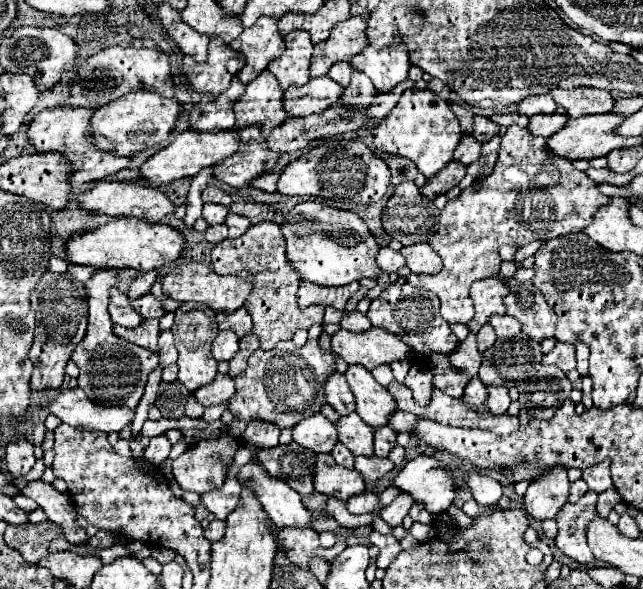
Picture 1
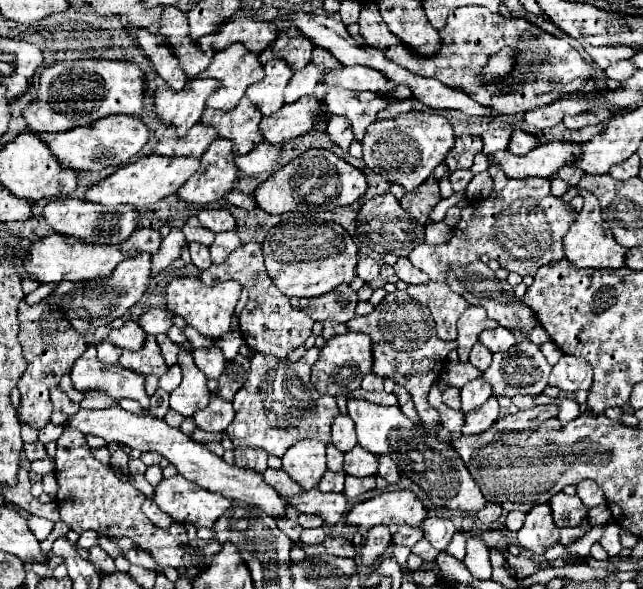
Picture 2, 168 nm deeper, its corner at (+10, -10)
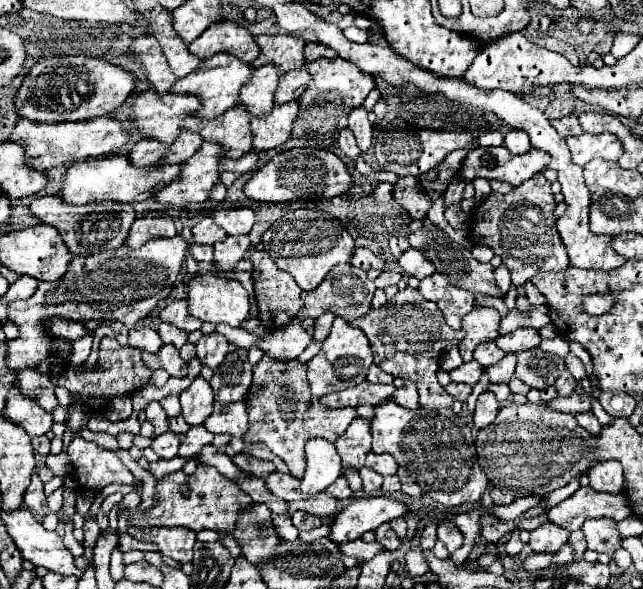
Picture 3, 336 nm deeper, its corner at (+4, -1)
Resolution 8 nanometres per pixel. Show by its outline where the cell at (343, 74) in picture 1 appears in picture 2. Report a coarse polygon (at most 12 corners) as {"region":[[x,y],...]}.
{"region":[[330,88],[328,112],[352,124],[362,142],[368,124],[388,102],[374,92]]}

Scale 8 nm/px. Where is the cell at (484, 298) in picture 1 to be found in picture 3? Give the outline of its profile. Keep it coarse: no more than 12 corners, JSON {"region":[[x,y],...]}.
{"region":[[474,307],[462,319],[458,345],[470,361],[478,343],[496,339],[500,313]]}

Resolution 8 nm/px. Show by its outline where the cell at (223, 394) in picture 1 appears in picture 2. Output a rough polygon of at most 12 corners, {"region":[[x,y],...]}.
{"region":[[212,396],[204,410],[194,414],[198,428],[226,432],[234,420],[230,402]]}

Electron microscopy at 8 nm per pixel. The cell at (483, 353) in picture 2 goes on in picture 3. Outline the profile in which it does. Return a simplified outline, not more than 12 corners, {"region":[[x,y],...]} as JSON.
{"region":[[486,341],[474,349],[474,359],[482,367],[498,363],[506,353]]}

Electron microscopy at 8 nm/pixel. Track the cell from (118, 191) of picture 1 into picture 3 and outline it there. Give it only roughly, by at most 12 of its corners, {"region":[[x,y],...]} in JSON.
{"region":[[36,197],[30,213],[54,225],[76,255],[124,245],[130,203],[70,205]]}

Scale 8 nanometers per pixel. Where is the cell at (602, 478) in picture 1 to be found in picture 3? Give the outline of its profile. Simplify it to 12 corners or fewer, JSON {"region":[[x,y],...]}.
{"region":[[604,461],[588,471],[590,487],[620,493],[620,463]]}

